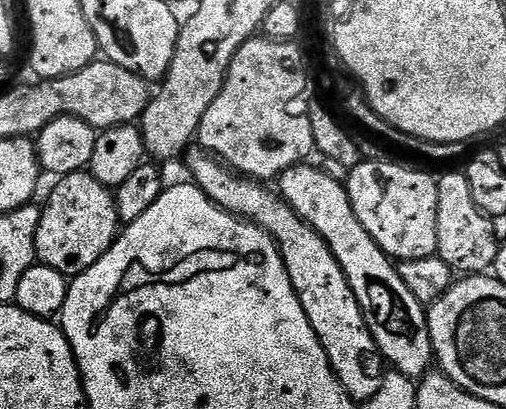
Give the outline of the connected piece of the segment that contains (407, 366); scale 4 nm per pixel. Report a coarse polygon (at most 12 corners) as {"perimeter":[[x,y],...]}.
{"perimeter":[[284,170],[284,202],[319,232],[396,373],[435,362],[426,307],[371,240],[346,183]]}

